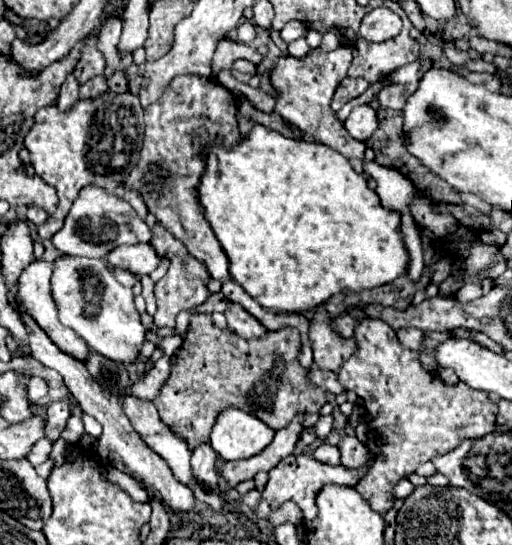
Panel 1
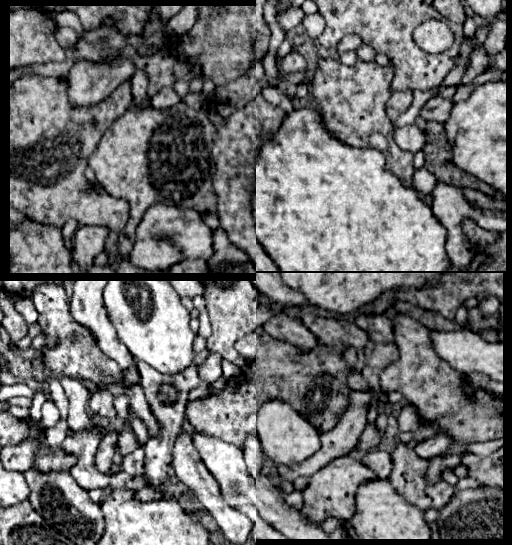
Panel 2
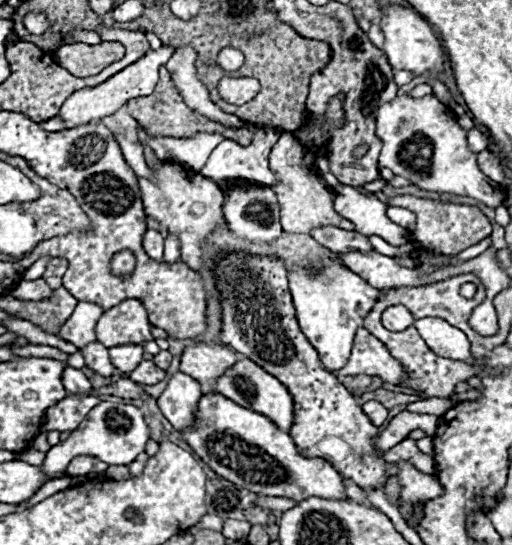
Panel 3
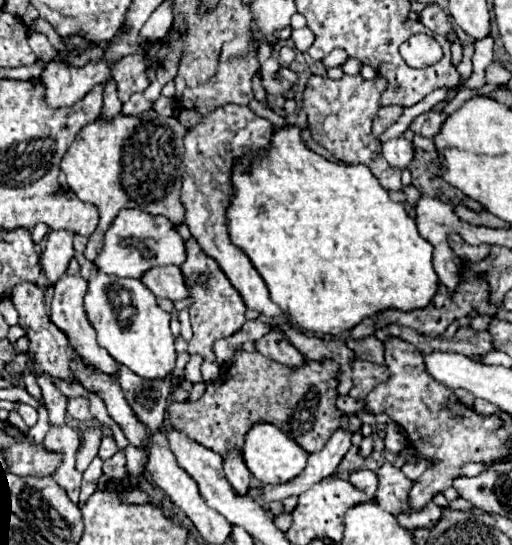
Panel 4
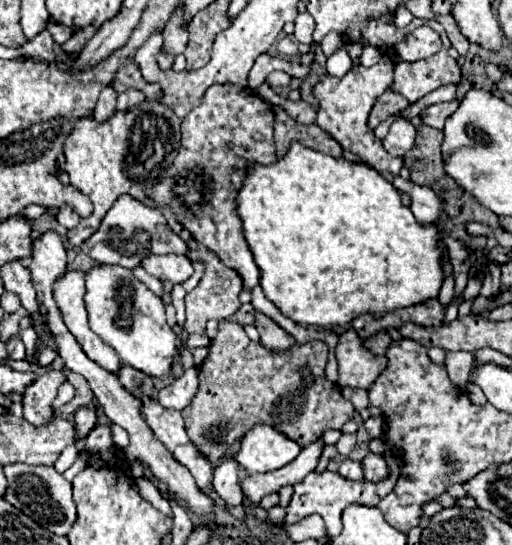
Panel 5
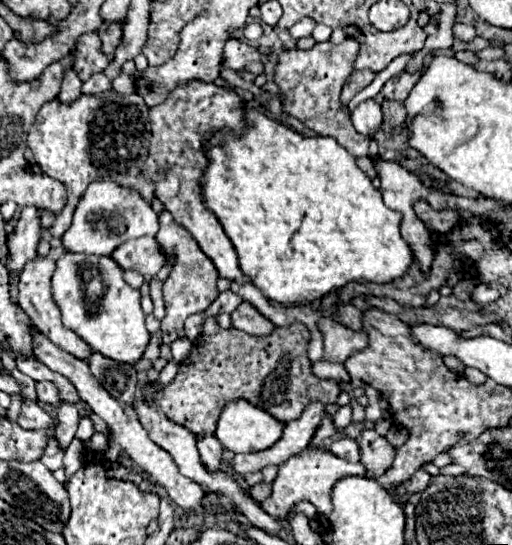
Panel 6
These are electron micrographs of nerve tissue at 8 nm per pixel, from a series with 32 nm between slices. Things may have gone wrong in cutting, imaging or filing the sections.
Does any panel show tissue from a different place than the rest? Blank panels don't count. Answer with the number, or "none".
3

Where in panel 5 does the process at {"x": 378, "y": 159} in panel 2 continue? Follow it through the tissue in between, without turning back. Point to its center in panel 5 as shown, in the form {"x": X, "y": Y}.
{"x": 332, "y": 242}

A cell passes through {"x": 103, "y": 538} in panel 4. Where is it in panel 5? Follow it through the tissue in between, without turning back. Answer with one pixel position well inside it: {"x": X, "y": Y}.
{"x": 117, "y": 541}

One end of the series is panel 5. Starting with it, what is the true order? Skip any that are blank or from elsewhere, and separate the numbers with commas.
5, 1, 6, 4, 2

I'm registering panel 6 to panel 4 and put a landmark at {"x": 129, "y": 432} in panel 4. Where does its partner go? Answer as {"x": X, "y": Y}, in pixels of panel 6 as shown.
{"x": 102, "y": 411}

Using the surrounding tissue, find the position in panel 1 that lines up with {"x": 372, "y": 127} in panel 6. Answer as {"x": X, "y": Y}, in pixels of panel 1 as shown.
{"x": 366, "y": 133}

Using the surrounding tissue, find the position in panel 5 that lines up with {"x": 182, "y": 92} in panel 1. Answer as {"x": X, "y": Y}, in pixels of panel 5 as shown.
{"x": 220, "y": 103}

